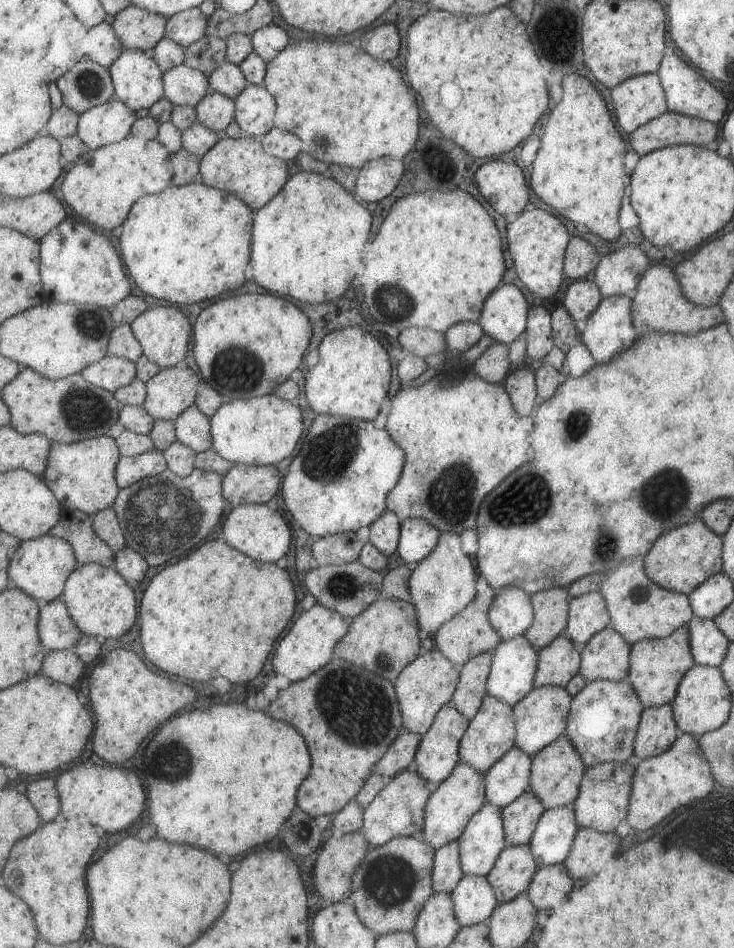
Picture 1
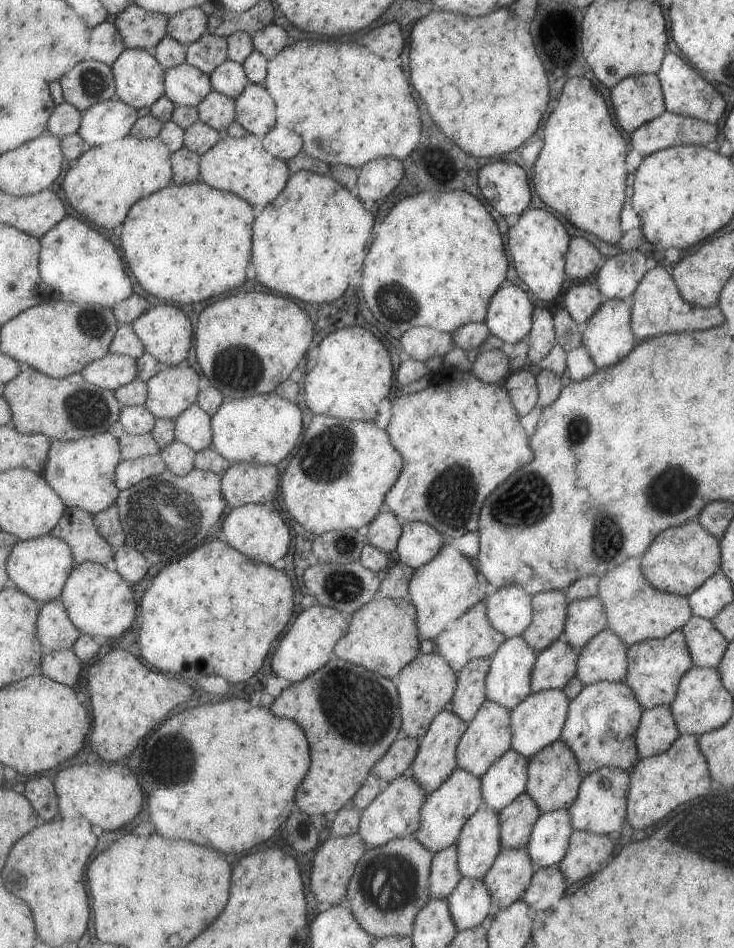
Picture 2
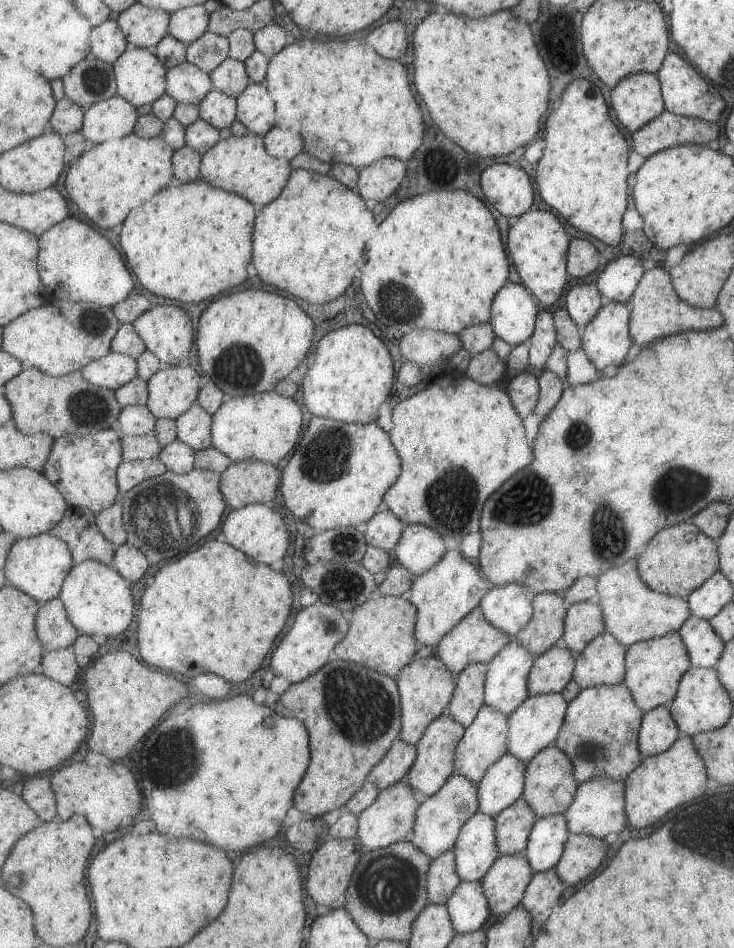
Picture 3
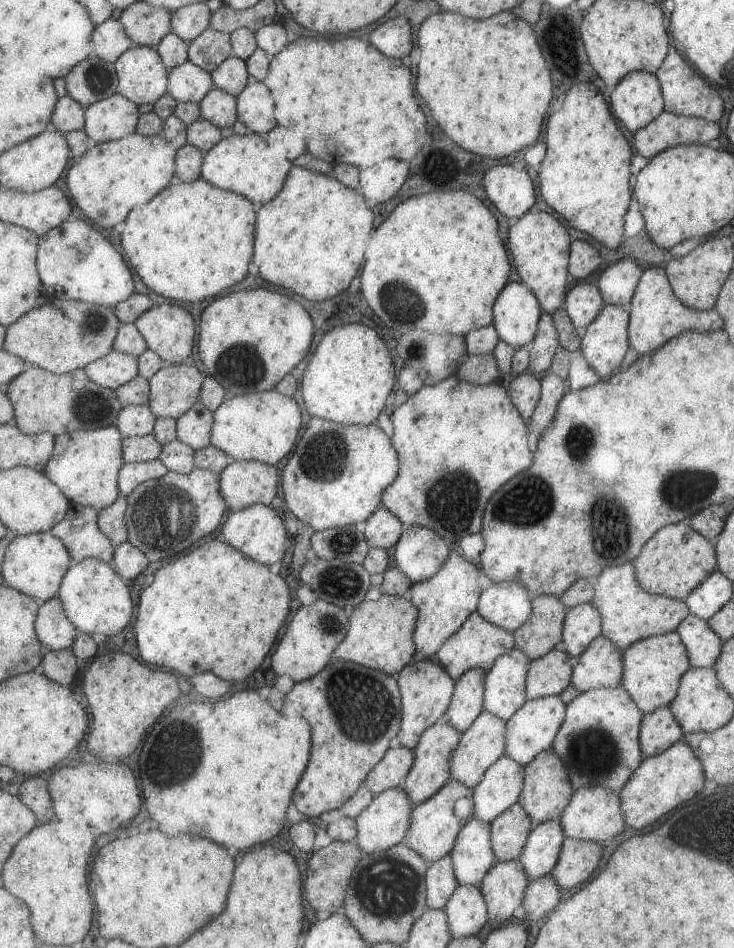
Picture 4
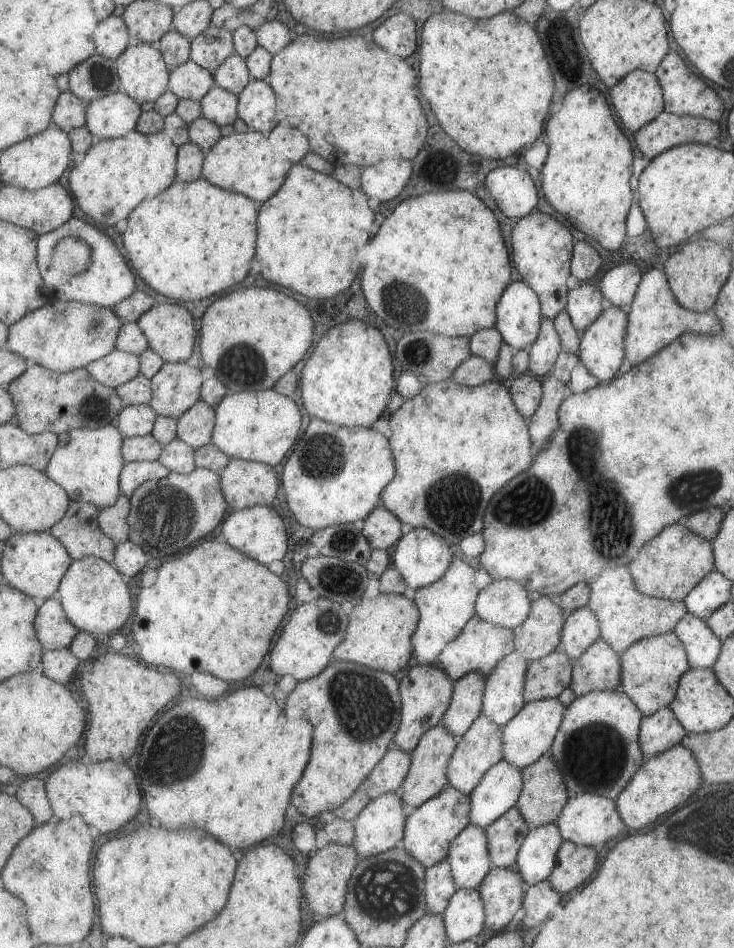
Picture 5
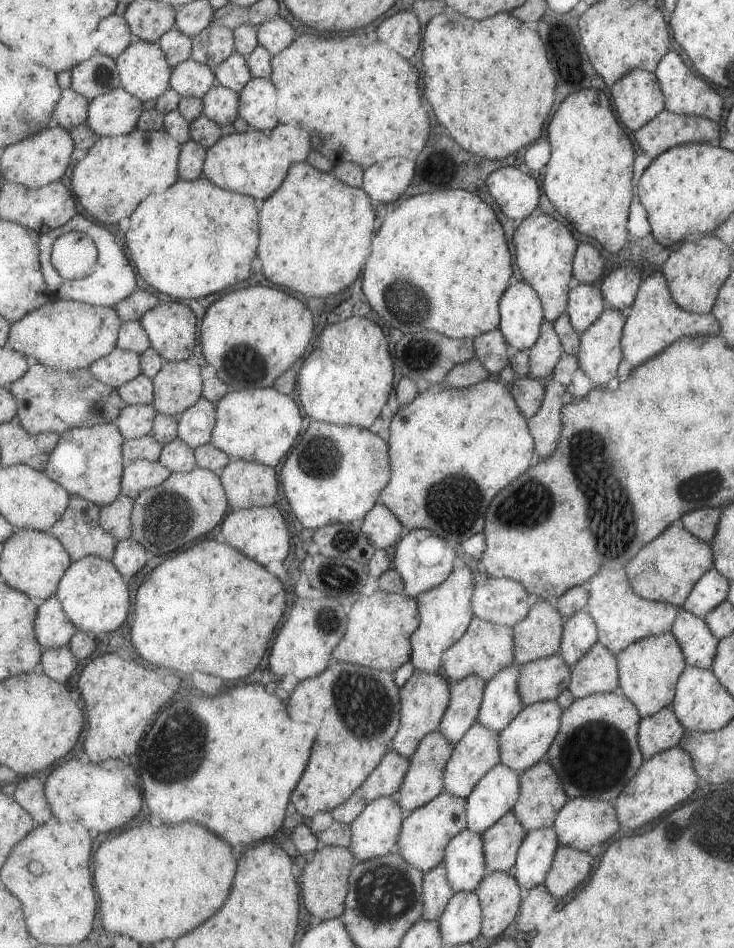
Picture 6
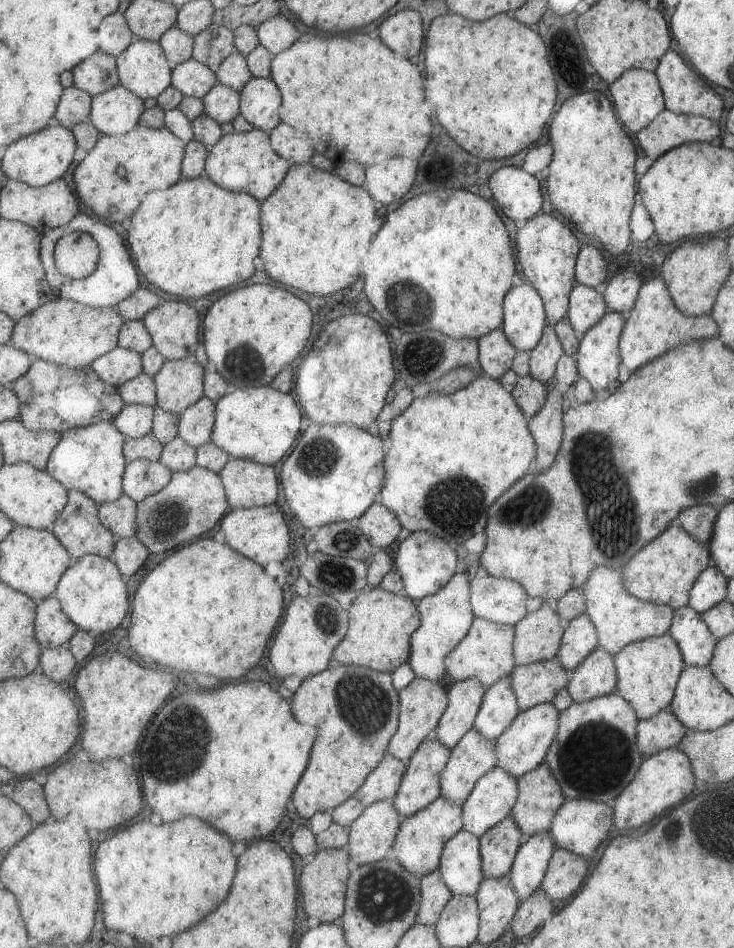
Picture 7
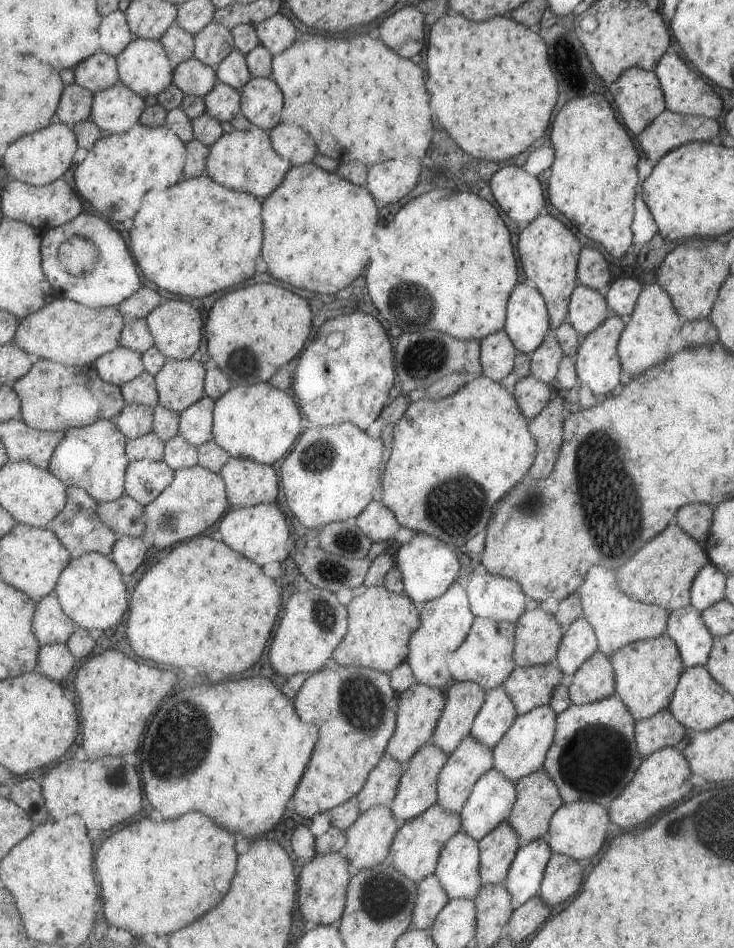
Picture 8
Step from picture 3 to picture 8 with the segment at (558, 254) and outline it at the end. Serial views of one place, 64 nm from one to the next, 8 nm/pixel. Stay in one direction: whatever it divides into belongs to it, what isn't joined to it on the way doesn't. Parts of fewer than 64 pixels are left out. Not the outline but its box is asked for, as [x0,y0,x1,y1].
[518,215,583,330]

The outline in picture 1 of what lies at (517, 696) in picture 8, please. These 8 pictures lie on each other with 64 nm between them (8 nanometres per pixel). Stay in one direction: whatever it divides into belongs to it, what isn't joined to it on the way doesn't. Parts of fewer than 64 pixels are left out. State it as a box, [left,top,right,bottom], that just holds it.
[535,634,581,687]

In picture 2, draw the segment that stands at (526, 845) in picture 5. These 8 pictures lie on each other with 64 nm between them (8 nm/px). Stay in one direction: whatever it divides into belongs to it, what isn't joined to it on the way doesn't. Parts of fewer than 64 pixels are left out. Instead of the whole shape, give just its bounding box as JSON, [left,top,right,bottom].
[527,809,575,870]

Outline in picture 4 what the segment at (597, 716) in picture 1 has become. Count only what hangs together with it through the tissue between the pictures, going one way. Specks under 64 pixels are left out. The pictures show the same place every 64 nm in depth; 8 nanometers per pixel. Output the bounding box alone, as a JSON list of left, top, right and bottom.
[553,687,643,793]

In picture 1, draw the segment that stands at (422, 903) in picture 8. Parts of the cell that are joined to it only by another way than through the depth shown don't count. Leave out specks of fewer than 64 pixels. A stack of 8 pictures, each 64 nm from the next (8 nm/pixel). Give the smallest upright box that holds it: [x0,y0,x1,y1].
[435,839,466,893]

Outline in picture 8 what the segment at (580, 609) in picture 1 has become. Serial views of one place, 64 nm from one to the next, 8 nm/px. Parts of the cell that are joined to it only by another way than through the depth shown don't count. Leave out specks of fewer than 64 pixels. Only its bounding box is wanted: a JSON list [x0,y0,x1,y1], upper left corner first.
[557,616,598,679]

